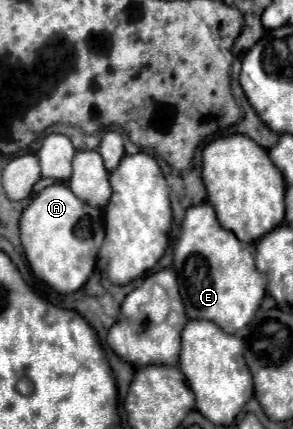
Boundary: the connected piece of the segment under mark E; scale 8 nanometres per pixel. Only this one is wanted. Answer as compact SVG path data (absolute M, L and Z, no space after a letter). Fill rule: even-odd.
M210 203L186 209L182 233L174 247L174 269L188 317L214 321L228 333L244 329L254 319L266 293L266 279L256 271L252 253L234 233L220 227Z

